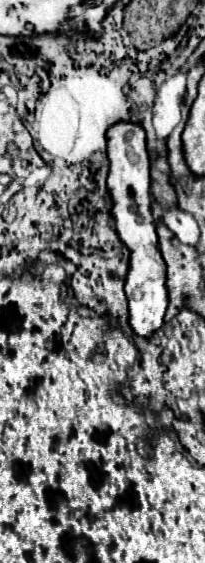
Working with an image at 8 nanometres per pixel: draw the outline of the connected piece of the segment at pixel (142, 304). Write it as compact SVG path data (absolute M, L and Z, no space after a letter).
M119 121L107 129L107 157L109 175L107 191L111 197L111 215L115 219L115 231L129 249L129 271L125 277L125 295L129 301L129 325L135 335L151 337L163 325L163 317L169 305L167 293L167 265L159 251L155 217L151 213L151 177L149 177L149 153L145 131L139 123Z

